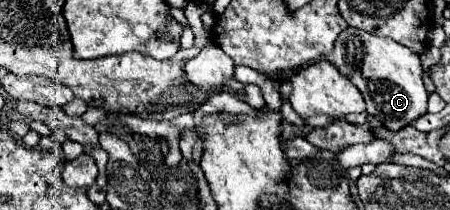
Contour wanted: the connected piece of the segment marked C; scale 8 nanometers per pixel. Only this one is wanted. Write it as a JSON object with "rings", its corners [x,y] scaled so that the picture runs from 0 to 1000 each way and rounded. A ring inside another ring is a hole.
{"rings":[[[773,129],[751,167],[742,243],[711,281],[742,300],[751,338],[800,424],[818,500],[813,529],[844,567],[853,605],[884,624],[947,538],[951,433],[938,395],[938,300],[933,271],[916,252],[907,224],[862,176],[840,176],[804,138]]]}

